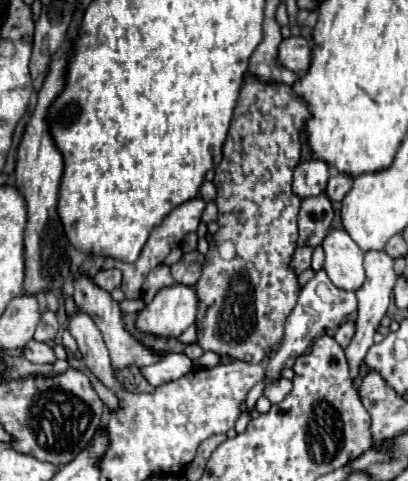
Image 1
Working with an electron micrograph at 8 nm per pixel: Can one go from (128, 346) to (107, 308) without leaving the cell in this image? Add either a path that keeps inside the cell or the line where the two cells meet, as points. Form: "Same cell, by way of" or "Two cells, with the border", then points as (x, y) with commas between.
Same cell, by way of (109, 318)

